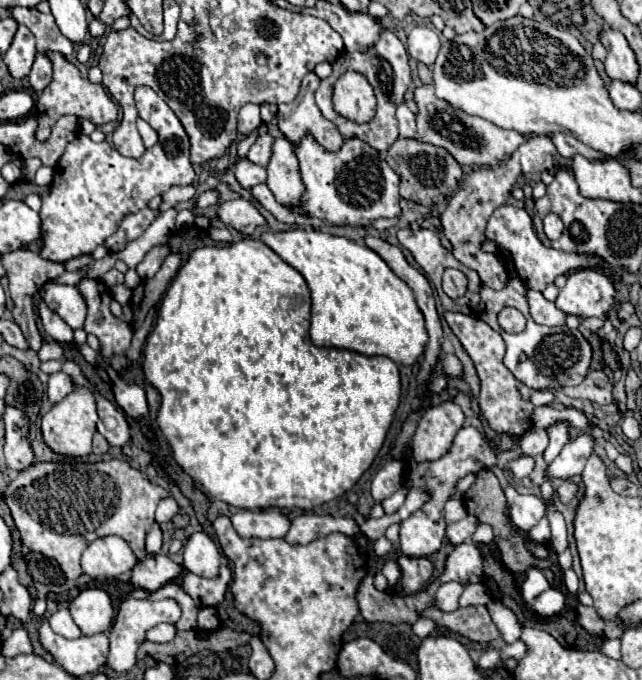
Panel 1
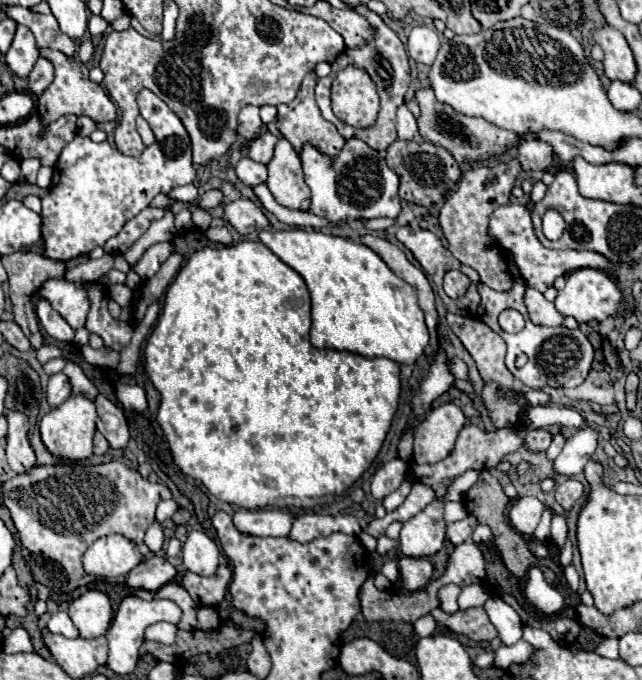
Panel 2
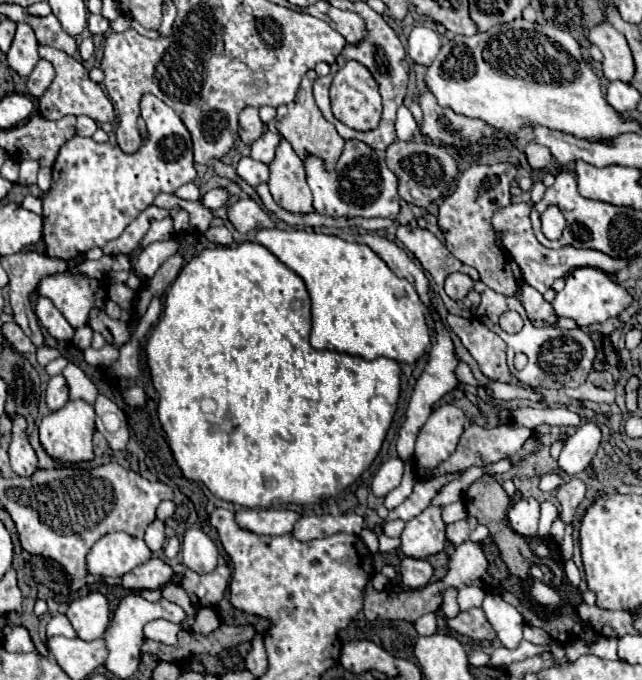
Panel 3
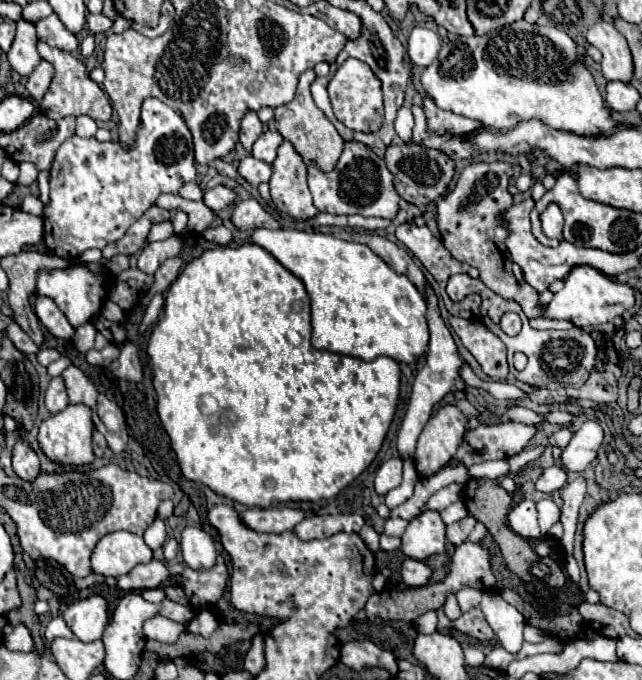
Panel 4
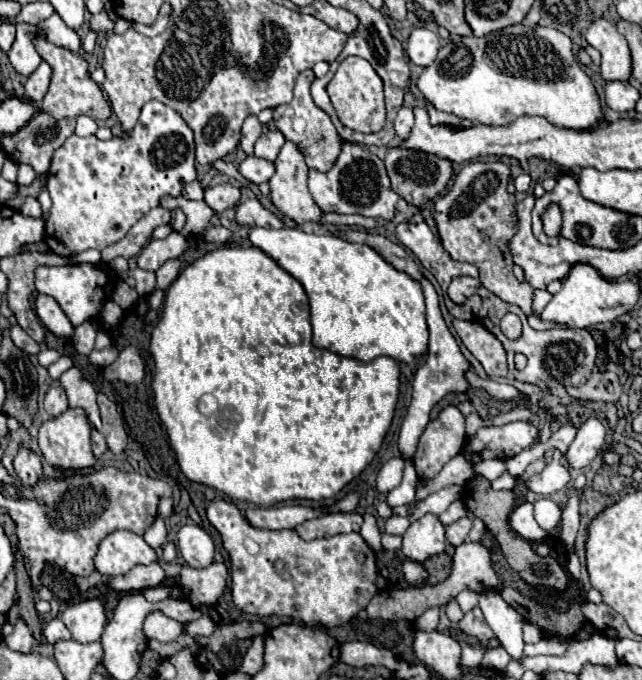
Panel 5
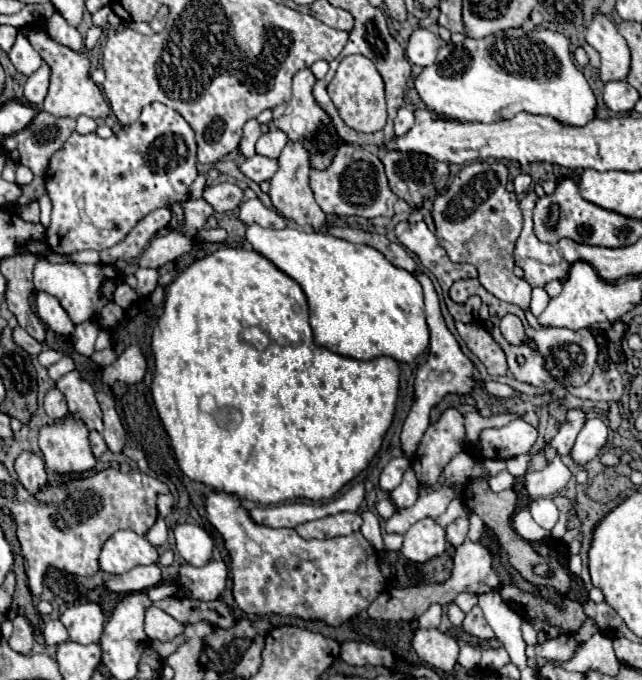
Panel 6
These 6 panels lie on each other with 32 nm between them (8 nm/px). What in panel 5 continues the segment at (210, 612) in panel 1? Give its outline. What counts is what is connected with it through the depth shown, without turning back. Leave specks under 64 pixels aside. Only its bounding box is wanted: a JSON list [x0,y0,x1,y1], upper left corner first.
[186,616,218,636]

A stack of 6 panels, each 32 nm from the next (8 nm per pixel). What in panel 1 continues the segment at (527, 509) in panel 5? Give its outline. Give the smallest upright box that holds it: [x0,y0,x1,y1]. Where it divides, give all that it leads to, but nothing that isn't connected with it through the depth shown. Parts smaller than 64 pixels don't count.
[504,486,546,532]

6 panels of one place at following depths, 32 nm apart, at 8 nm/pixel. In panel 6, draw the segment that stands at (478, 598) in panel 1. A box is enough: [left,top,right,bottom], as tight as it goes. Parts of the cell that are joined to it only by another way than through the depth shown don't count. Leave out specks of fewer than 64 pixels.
[454,592,478,612]

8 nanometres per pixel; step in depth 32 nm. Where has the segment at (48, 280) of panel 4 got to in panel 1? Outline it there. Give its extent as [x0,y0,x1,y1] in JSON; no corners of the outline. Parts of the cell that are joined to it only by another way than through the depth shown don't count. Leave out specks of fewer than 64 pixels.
[40,282,86,328]

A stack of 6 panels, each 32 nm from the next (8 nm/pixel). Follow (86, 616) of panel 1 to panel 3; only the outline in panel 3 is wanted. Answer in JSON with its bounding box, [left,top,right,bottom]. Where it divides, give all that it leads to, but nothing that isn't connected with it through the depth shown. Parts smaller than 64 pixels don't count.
[66,592,110,640]

